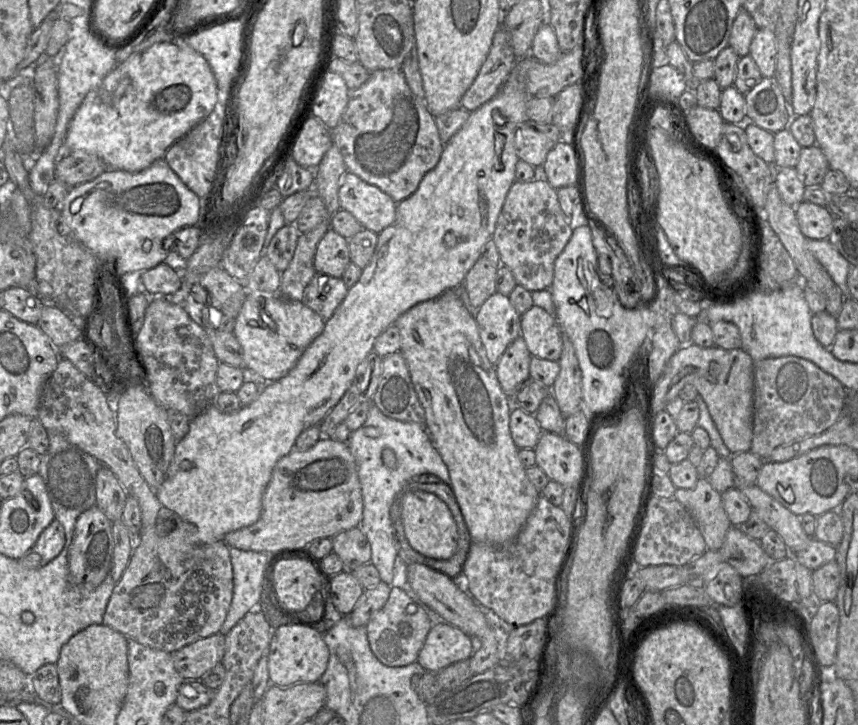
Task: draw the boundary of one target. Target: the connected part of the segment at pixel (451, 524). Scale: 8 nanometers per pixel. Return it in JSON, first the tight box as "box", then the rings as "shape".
{"box":[402,490,458,559],"shape":[[[403,490],[402,522],[411,547],[426,558],[450,559],[458,548],[458,529],[446,503],[433,493]]]}

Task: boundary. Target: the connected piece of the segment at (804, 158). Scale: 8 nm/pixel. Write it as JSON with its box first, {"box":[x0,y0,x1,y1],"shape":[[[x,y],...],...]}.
{"box":[795,145,830,186],"shape":[[[818,145],[802,148],[795,167],[805,186],[820,186],[830,169],[828,160]]]}

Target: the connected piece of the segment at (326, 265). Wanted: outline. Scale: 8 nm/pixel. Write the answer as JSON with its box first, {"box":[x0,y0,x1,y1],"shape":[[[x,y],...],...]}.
{"box":[314,228,350,278],"shape":[[[330,228],[317,245],[314,256],[315,271],[341,278],[350,262],[348,239]]]}

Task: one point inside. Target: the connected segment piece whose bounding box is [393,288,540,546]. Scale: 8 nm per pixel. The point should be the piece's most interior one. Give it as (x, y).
(467, 413)

